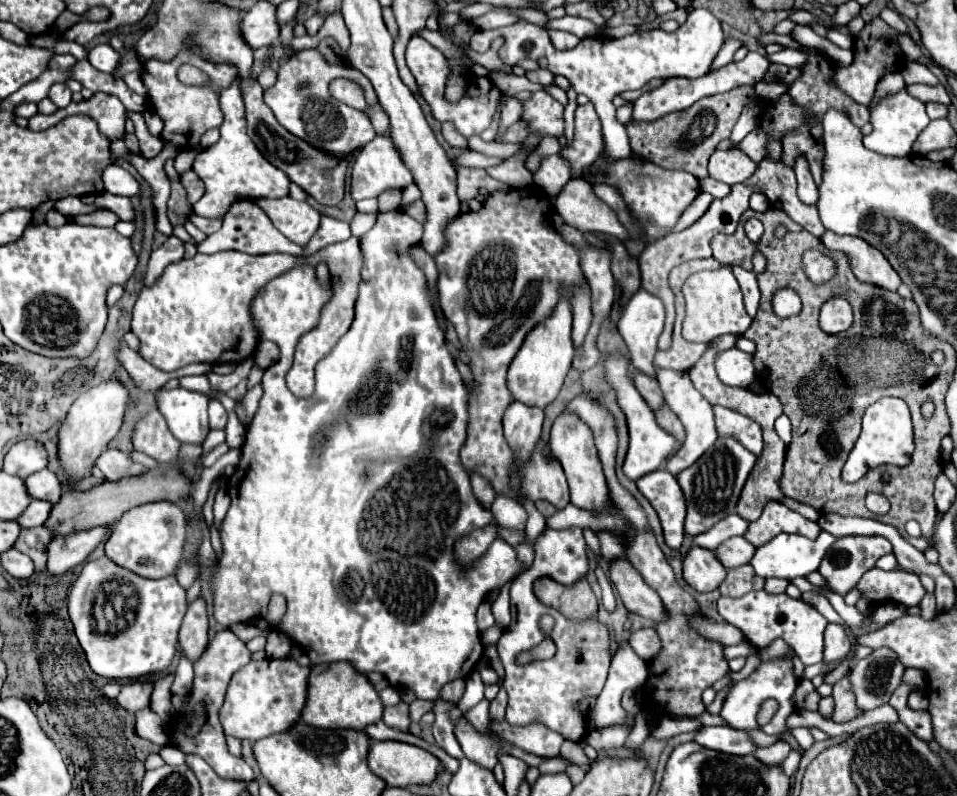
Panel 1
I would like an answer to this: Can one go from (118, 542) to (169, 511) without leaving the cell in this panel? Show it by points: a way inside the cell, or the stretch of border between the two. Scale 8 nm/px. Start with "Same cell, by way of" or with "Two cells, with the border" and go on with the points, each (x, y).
Same cell, by way of (143, 524)

